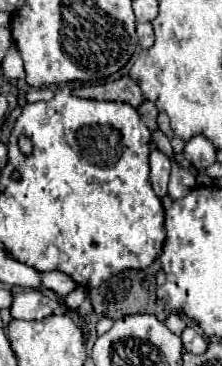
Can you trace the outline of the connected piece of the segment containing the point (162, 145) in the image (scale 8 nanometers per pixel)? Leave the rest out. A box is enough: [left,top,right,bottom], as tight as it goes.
[151,129,173,159]

